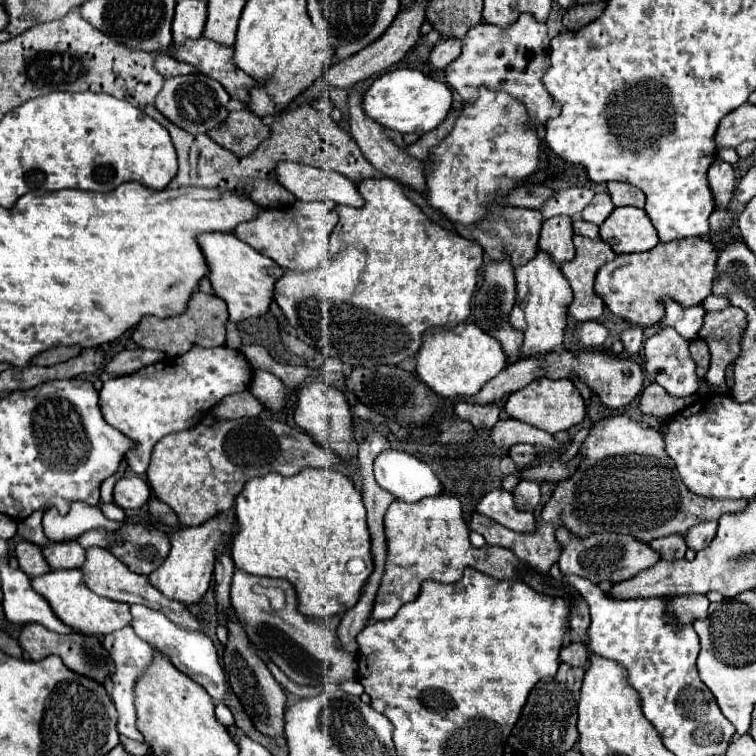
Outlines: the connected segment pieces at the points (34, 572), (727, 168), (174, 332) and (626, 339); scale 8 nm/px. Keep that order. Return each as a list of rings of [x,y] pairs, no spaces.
[[[25,540],[19,542],[15,546],[15,556],[17,556],[19,568],[29,578],[37,578],[37,576],[49,572],[49,564],[45,562],[45,558],[41,554],[41,548],[37,544],[31,544],[31,542],[25,542]]]
[[[717,158],[709,172],[709,186],[711,186],[711,192],[713,192],[713,198],[715,198],[715,206],[719,210],[725,210],[729,208],[729,202],[733,198],[733,192],[735,192],[735,172],[733,172],[733,166],[723,162],[721,158]]]
[[[193,292],[187,310],[183,314],[177,316],[169,316],[169,318],[155,318],[155,316],[147,316],[143,318],[131,338],[137,346],[141,348],[149,348],[149,350],[159,350],[167,356],[183,356],[185,352],[189,352],[195,346],[201,348],[213,348],[213,346],[223,346],[225,344],[225,324],[227,324],[227,304],[217,298],[215,294],[203,294],[203,292]]]
[[[629,328],[621,334],[621,342],[627,350],[629,356],[637,356],[639,354],[639,348],[643,344],[643,330],[641,328]]]

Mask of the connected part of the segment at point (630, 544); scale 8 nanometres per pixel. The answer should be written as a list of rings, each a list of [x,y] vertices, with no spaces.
[[[559,528],[555,532],[555,536],[563,546],[563,552],[561,552],[561,558],[559,558],[561,572],[565,576],[577,574],[577,576],[587,578],[595,584],[599,584],[599,582],[615,584],[615,582],[635,578],[635,574],[655,566],[657,560],[659,560],[659,554],[655,550],[651,550],[643,542],[635,542],[635,538],[627,536],[627,534],[605,532],[605,534],[591,534],[587,538],[575,538],[565,528]]]

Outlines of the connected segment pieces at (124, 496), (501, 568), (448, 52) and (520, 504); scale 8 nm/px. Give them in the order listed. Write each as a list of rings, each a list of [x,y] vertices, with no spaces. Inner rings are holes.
[[[123,476],[113,488],[113,500],[123,510],[139,510],[151,496],[149,484],[141,476]]]
[[[445,492],[439,494],[439,498],[423,498],[423,502],[413,504],[393,500],[385,512],[385,536],[387,562],[371,612],[373,620],[387,620],[405,602],[415,600],[423,580],[451,584],[463,576],[467,566],[481,570],[497,580],[517,580],[523,576],[523,562],[519,562],[511,550],[489,544],[482,548],[471,546],[461,514],[461,502]]]
[[[457,38],[439,40],[439,44],[431,50],[429,66],[435,70],[445,70],[451,60],[459,58],[459,54],[461,54],[461,40],[457,40]]]
[[[521,480],[517,484],[517,488],[513,490],[513,496],[515,496],[515,504],[517,504],[517,510],[535,510],[541,502],[541,484],[539,482],[527,482],[527,480]]]

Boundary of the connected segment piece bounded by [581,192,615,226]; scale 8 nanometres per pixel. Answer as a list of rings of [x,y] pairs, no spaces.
[[[599,192],[595,194],[595,198],[591,200],[589,206],[585,206],[585,210],[581,212],[583,220],[585,222],[591,222],[591,224],[601,224],[611,212],[613,212],[613,202],[611,202],[611,196],[607,192]]]

